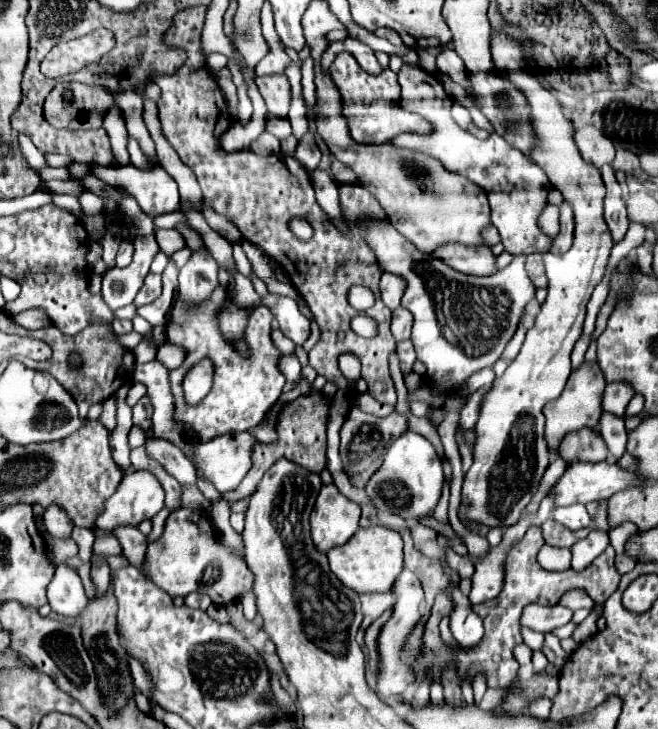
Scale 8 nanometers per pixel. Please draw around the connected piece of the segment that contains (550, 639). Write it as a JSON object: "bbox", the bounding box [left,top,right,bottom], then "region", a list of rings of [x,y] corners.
{"bbox":[541,634,567,668],"region":[[[545,634],[545,644],[543,644],[543,648],[541,648],[541,652],[545,654],[545,658],[547,658],[551,664],[555,664],[557,668],[567,662],[567,654],[565,654],[565,650],[561,648],[559,642],[561,642],[561,640],[559,640],[557,636]]]}

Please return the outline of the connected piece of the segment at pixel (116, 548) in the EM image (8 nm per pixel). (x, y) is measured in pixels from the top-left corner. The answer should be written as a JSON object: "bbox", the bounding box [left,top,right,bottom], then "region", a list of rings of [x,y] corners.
{"bbox":[93,535,123,556],"region":[[[112,535],[96,538],[93,545],[93,553],[95,555],[105,554],[108,556],[123,555],[121,545]]]}

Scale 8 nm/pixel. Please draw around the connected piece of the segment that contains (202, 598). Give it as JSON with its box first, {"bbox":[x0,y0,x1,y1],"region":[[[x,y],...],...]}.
{"bbox":[185,592,211,610],"region":[[[191,592],[185,596],[185,604],[189,608],[197,608],[197,610],[207,610],[207,606],[211,604],[211,598],[203,592]]]}

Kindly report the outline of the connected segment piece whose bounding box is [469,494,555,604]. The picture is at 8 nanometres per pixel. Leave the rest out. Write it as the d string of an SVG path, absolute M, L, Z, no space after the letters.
M547 494L535 516L525 516L525 518L521 518L521 522L507 528L507 532L503 536L503 542L497 548L491 548L487 558L475 562L475 574L471 578L473 586L471 586L471 592L469 592L471 604L481 604L481 602L487 602L487 600L499 596L501 582L503 582L503 570L505 570L503 562L505 562L507 550L511 548L511 544L519 542L519 538L527 532L527 528L531 524L541 526L549 518L553 506L555 506L555 494Z

